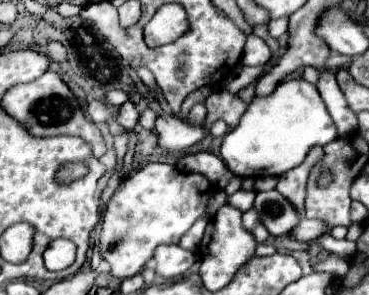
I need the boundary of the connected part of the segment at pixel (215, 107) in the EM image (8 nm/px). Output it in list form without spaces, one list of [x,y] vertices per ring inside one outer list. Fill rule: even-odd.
[[[227,90],[211,92],[205,100],[205,106],[209,110],[207,120],[205,120],[207,130],[215,120],[225,120],[229,128],[235,128],[239,124],[239,118],[247,110],[245,100],[239,94],[233,94],[233,92],[227,92]]]

